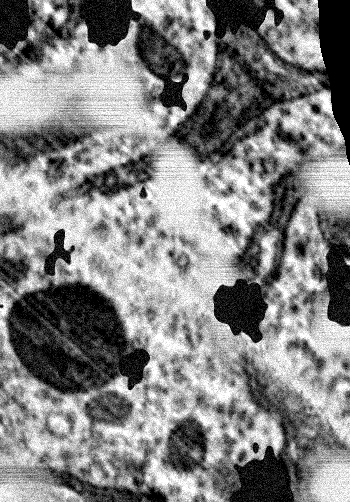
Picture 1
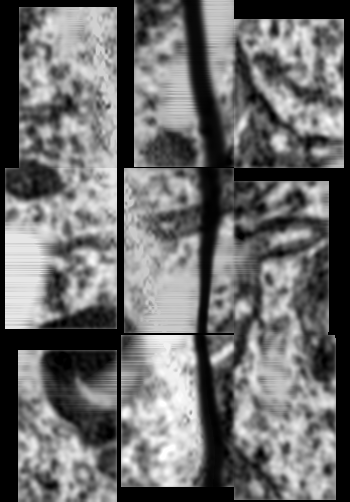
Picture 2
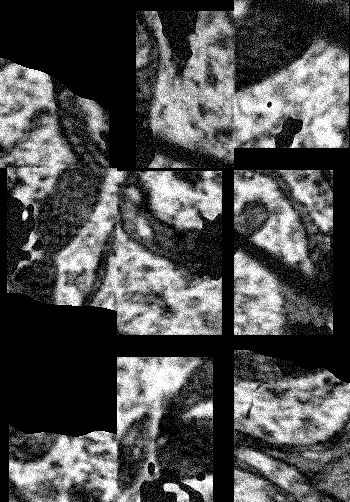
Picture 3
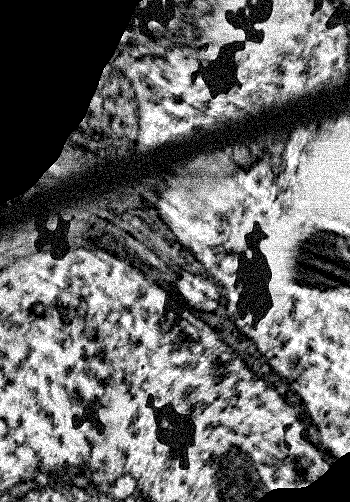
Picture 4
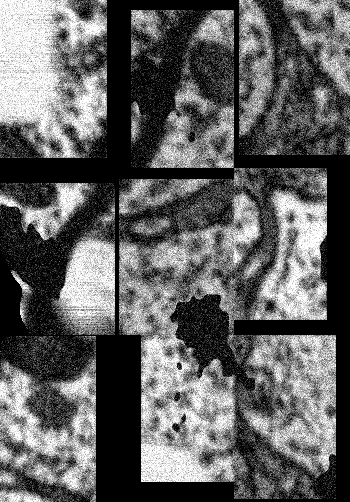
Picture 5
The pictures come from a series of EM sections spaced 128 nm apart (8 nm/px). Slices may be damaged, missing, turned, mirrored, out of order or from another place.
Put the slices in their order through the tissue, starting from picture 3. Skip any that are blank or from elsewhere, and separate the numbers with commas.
3, 1, 2, 5, 4

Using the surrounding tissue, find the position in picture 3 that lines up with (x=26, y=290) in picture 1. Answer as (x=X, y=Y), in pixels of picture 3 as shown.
(x=151, y=448)

